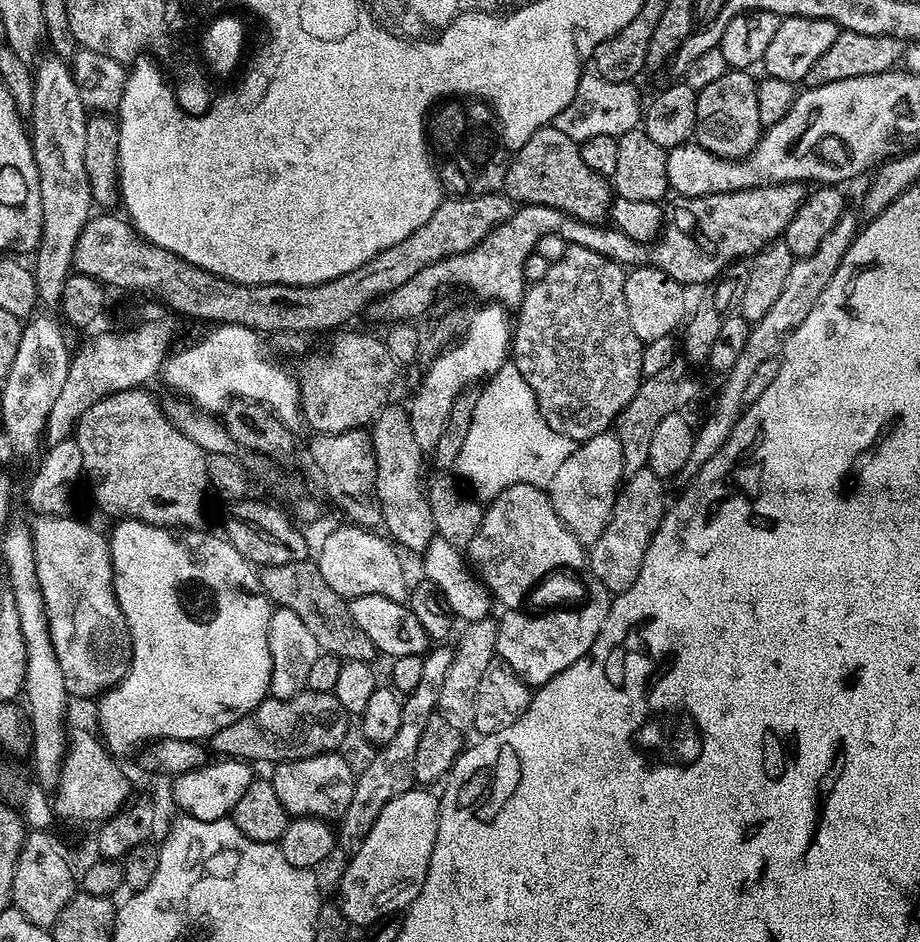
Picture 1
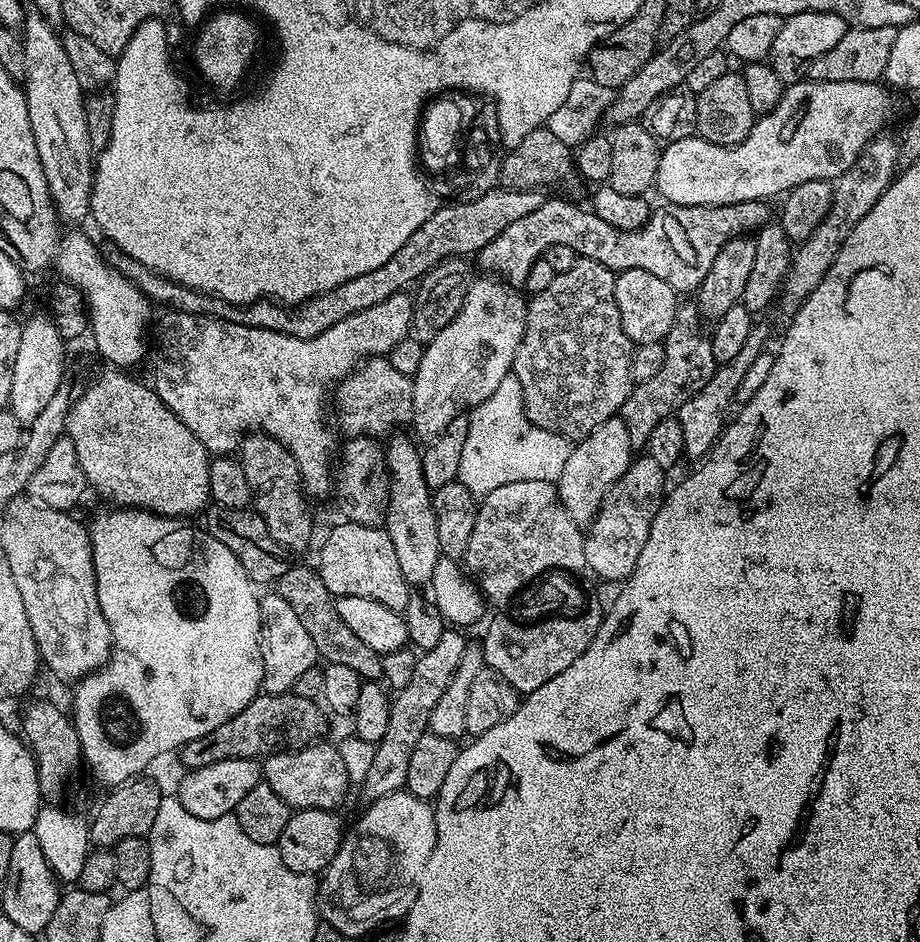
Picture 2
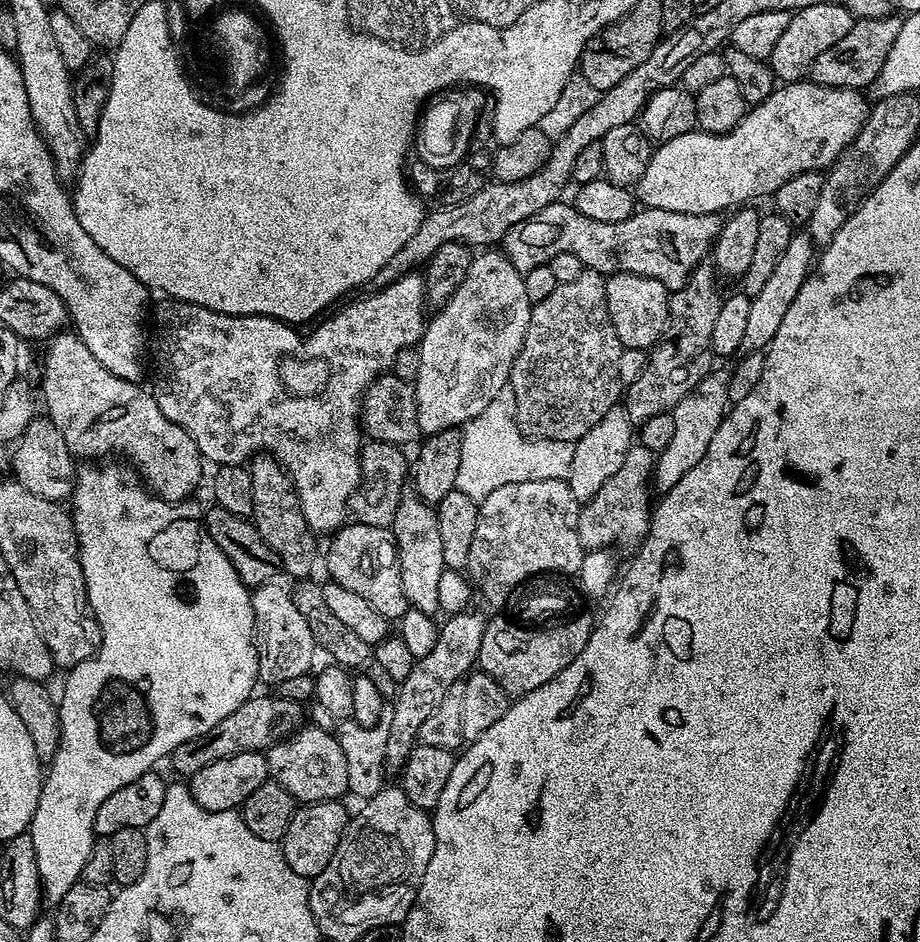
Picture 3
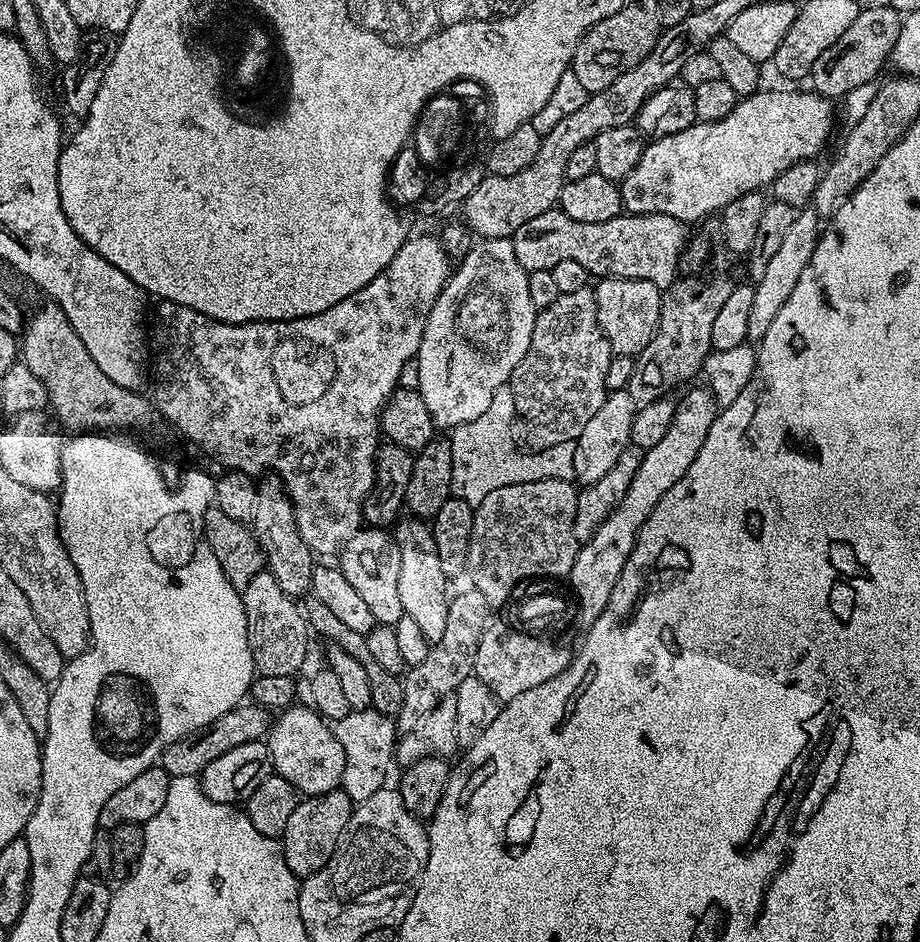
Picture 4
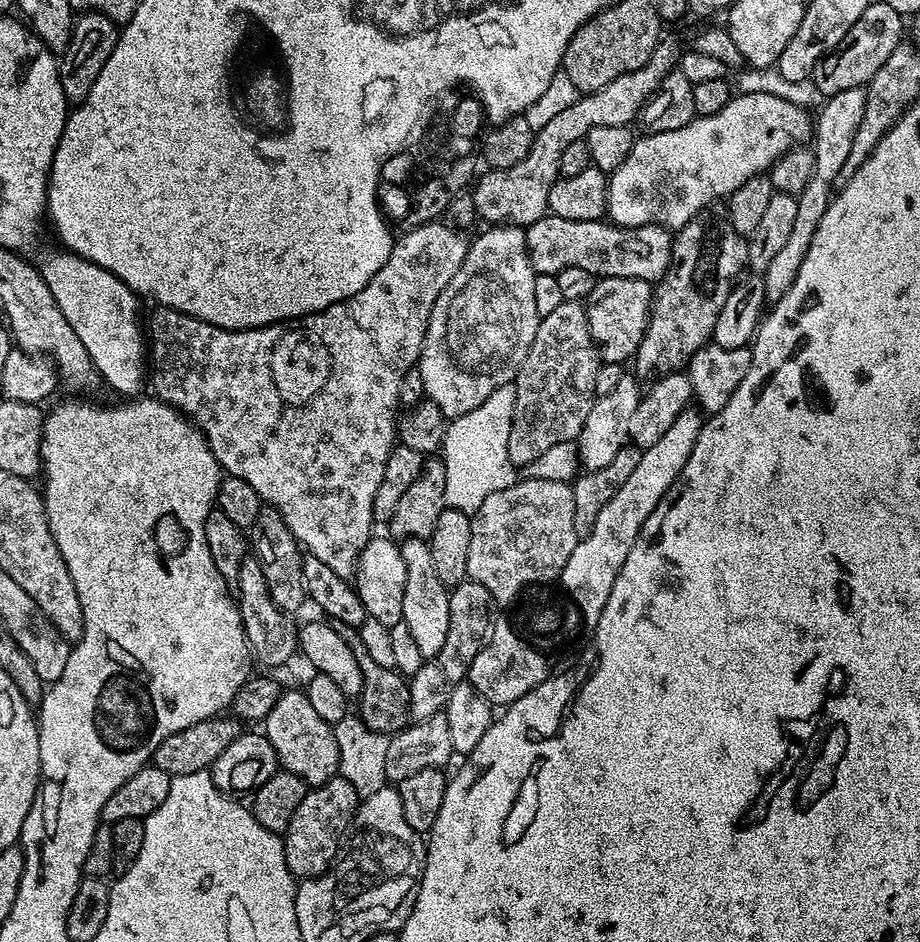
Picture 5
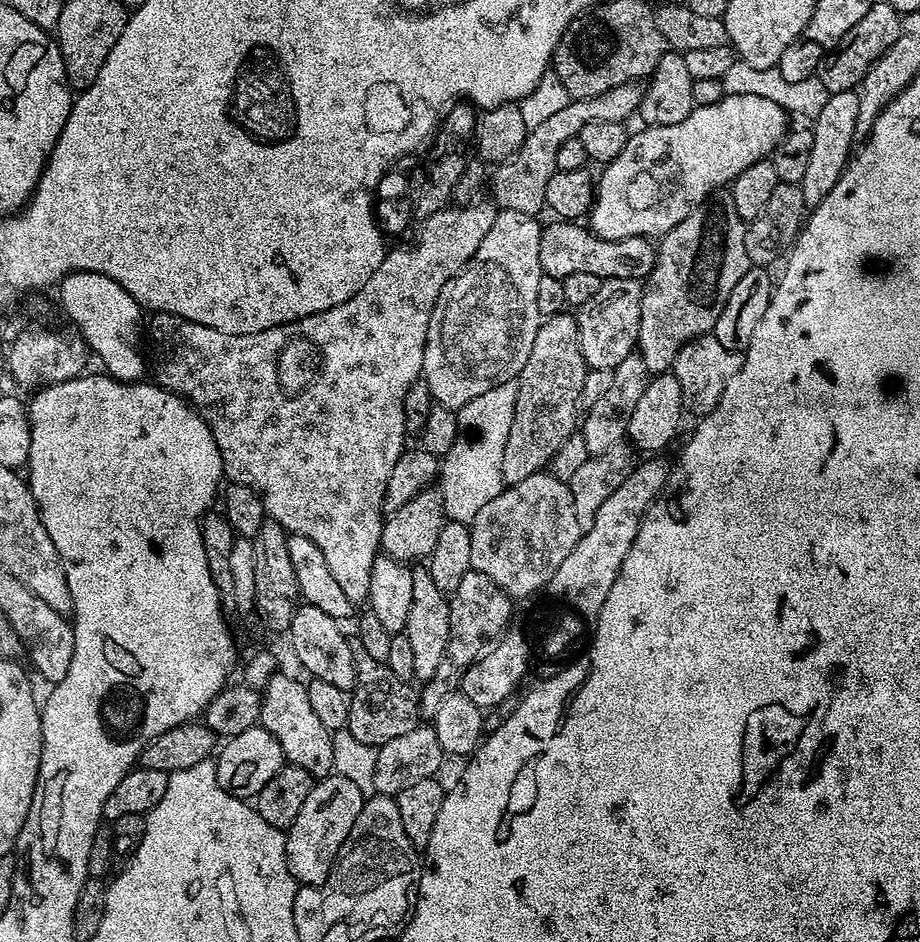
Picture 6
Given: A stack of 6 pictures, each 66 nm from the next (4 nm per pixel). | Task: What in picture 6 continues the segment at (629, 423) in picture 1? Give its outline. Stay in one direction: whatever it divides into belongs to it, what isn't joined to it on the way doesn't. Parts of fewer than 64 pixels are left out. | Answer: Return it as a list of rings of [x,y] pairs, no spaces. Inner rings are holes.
[[[717,190],[703,200],[690,215],[682,218],[674,230],[659,237],[655,245],[656,261],[650,274],[643,281],[642,322],[640,323],[640,343],[638,355],[646,362],[646,370],[650,374],[669,371],[682,346],[699,336],[709,335],[718,322],[718,314],[722,314],[722,306],[726,306],[726,298],[730,298],[730,290],[738,286],[742,274],[753,267],[746,254],[746,221],[734,210],[734,198],[731,191]]]

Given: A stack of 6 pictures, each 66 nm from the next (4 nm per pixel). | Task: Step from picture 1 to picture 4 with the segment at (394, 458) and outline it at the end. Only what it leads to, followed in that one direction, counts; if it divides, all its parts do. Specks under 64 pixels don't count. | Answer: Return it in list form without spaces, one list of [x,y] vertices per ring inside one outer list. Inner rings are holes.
[[[401,519],[395,525],[394,535],[398,546],[398,598],[402,598],[402,610],[404,615],[414,618],[422,634],[426,634],[429,645],[434,645],[438,638],[442,638],[446,627],[450,578],[442,574],[442,561],[438,559],[438,546],[434,546],[434,534],[423,519]]]

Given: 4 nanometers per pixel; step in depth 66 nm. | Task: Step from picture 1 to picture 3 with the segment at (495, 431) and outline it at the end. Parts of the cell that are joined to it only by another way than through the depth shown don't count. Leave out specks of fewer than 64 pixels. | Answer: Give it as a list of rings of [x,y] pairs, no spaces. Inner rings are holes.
[[[511,387],[502,389],[473,420],[463,425],[462,463],[458,466],[455,491],[466,494],[470,499],[481,502],[498,486],[510,483],[535,482],[538,479],[567,481],[570,474],[568,456],[524,456],[524,444],[520,438],[525,434],[516,423],[516,403]]]

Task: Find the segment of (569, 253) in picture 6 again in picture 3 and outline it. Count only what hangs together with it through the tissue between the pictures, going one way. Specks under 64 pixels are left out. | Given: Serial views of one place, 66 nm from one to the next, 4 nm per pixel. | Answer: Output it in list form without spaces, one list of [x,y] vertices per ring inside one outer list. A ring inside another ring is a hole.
[[[557,202],[546,206],[546,210],[538,210],[538,214],[526,218],[526,222],[518,222],[518,226],[514,226],[504,235],[502,251],[521,274],[543,264],[547,265],[550,258],[554,258],[554,254],[569,252],[583,259],[585,269],[601,274],[614,272],[642,274],[646,278],[654,278],[662,282],[662,286],[666,286],[669,293],[674,293],[688,281],[697,266],[705,263],[712,245],[718,238],[722,223],[721,217],[714,212],[682,214],[674,210],[646,207],[641,207],[622,222],[594,222],[594,218],[586,218],[586,214],[582,214],[571,203],[564,203]]]

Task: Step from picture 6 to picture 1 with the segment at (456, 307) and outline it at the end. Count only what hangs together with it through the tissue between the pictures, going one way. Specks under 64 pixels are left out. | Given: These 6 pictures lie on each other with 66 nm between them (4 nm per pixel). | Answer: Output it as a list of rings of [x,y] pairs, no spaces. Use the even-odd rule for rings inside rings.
[[[488,302],[480,307],[484,308],[477,307],[471,313],[468,329],[463,335],[449,344],[424,368],[424,381],[421,382],[412,404],[407,405],[410,427],[413,428],[414,438],[422,449],[435,448],[438,438],[442,438],[448,428],[450,410],[463,392],[487,381],[501,366],[509,363],[514,331],[509,309],[495,302]]]

